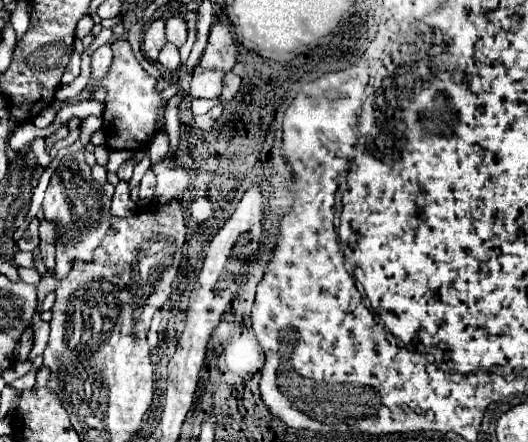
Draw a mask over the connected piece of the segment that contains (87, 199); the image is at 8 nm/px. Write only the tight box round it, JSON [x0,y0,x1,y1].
[42,151,112,281]

